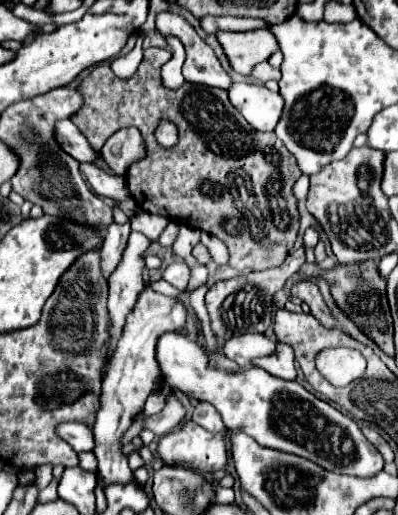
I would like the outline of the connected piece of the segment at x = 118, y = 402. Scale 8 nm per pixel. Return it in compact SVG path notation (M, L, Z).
M145 284L131 314L127 314L123 334L117 342L117 348L109 362L109 370L103 380L101 408L99 408L95 426L93 426L95 440L99 442L99 446L95 448L95 456L99 460L99 476L103 480L103 488L107 488L111 484L135 484L137 488L141 488L145 492L145 486L137 482L133 470L127 464L127 458L121 452L119 438L131 426L131 420L143 410L143 404L145 404L147 396L153 392L153 386L161 374L159 364L155 360L155 342L157 342L159 334L163 334L167 330L181 328L185 324L185 320L187 320L187 310L185 310L183 302L157 294L155 290L151 290L149 284Z

